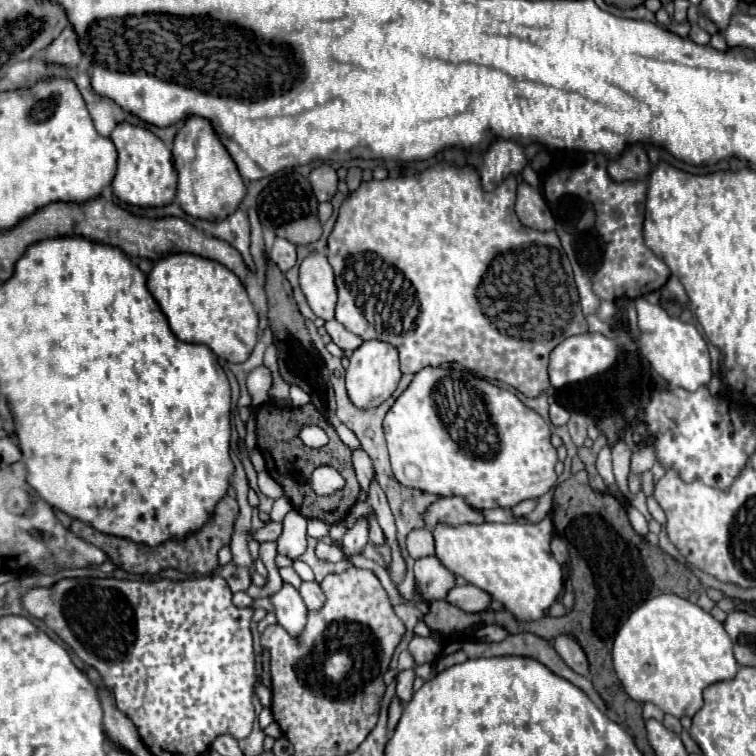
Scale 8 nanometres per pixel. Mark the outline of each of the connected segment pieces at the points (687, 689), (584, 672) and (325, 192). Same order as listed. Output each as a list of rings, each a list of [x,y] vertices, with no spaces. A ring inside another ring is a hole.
[[[660,594],[632,612],[616,634],[612,662],[618,680],[632,700],[652,702],[676,718],[692,718],[702,708],[704,688],[732,680],[738,672],[732,640],[724,624],[676,594]]]
[[[566,634],[558,636],[554,640],[554,648],[558,652],[558,656],[580,676],[588,676],[588,660],[586,654],[582,652],[582,648],[578,646],[578,642]]]
[[[322,164],[318,168],[314,168],[308,176],[314,196],[318,198],[318,202],[328,202],[332,200],[332,196],[336,194],[336,186],[338,186],[338,176],[336,170],[330,168],[328,164]]]

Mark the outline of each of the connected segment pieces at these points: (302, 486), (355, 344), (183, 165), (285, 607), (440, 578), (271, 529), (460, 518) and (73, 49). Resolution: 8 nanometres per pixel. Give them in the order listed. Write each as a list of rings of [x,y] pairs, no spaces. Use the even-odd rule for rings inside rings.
[[[268,402],[262,404],[256,410],[256,432],[258,432],[258,448],[266,460],[266,470],[268,474],[280,482],[284,486],[284,494],[290,498],[294,510],[298,510],[302,516],[306,518],[320,518],[326,520],[328,524],[336,524],[340,522],[348,510],[354,506],[358,494],[360,494],[360,486],[356,480],[356,472],[352,468],[352,450],[338,438],[338,434],[334,432],[332,426],[328,426],[328,422],[316,412],[316,408],[312,404],[306,404],[304,408],[278,408],[276,404]],[[304,426],[320,426],[328,432],[330,442],[322,448],[308,448],[304,446],[304,442],[300,440],[300,430]],[[318,466],[332,466],[336,468],[342,478],[346,480],[346,486],[330,496],[318,496],[314,494],[314,490],[310,488],[310,472]]]
[[[336,320],[326,322],[326,332],[330,334],[332,342],[334,342],[338,348],[342,348],[344,352],[354,352],[354,350],[360,348],[360,344],[362,344],[362,338],[358,338],[358,336],[352,334],[352,332],[348,332],[348,330],[346,330],[340,322],[336,322]]]
[[[200,116],[188,118],[174,138],[172,156],[174,156],[174,166],[178,170],[176,200],[186,214],[190,214],[192,218],[216,222],[224,220],[226,216],[238,210],[240,202],[246,196],[246,186],[234,160],[230,158],[228,150],[222,146],[218,136],[214,134],[208,120]]]
[[[284,582],[278,592],[268,596],[268,600],[274,606],[274,614],[276,614],[278,624],[296,636],[304,628],[306,612],[308,612],[298,590],[292,584]]]
[[[434,556],[416,560],[414,574],[416,574],[416,594],[428,602],[444,598],[446,592],[454,586],[454,574],[446,570]]]
[[[268,522],[262,530],[256,530],[252,538],[256,538],[258,542],[266,542],[266,540],[278,540],[280,534],[282,534],[282,522]]]
[[[440,498],[428,512],[424,512],[424,522],[432,530],[438,522],[444,522],[448,526],[460,526],[460,524],[480,524],[484,522],[482,514],[474,508],[470,508],[462,498]]]
[[[70,26],[64,28],[64,32],[46,48],[44,62],[48,64],[60,64],[66,68],[74,68],[82,58],[82,52],[76,42],[76,34]]]

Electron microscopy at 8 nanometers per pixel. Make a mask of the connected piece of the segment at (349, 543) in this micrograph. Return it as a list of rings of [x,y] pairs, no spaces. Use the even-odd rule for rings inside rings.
[[[358,518],[344,534],[342,538],[342,550],[346,552],[346,556],[354,556],[354,554],[360,554],[364,550],[368,542],[368,518]]]

